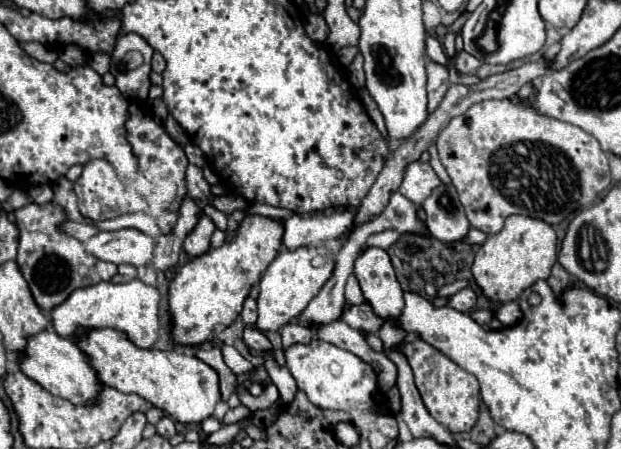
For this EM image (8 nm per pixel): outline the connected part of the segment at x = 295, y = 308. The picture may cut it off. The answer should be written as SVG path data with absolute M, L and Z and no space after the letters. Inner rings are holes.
M281 248L281 252L269 264L269 268L265 270L265 274L261 278L261 284L259 284L261 292L257 298L259 318L257 318L255 326L263 332L271 332L271 330L279 330L287 322L295 320L307 308L307 304L317 296L317 292L323 288L323 284L331 278L333 268L335 268L335 258L325 248L297 248L297 250ZM317 256L323 258L321 266L313 264L313 260Z

